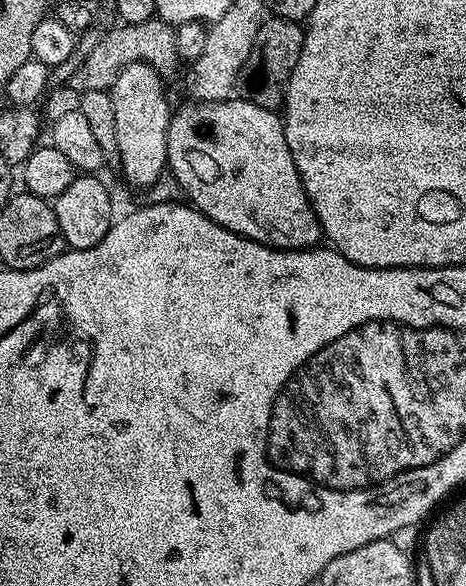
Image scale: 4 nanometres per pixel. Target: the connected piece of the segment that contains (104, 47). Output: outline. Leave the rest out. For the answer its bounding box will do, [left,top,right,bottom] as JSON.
[72,18,182,93]

